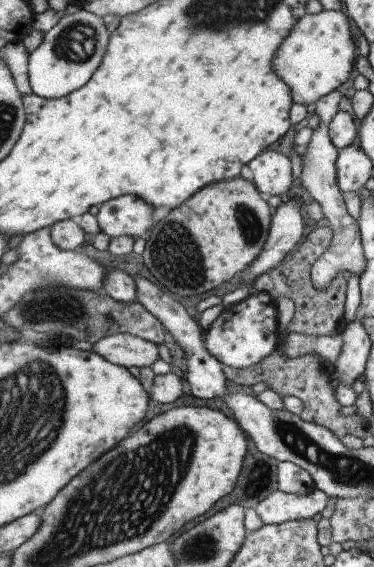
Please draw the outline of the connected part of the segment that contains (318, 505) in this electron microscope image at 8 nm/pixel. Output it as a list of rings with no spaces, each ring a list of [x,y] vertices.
[[[315,488],[312,489],[311,494],[305,496],[295,496],[275,489],[254,506],[254,511],[262,524],[276,525],[282,522],[311,519],[313,514],[325,508],[329,499],[327,494]]]

